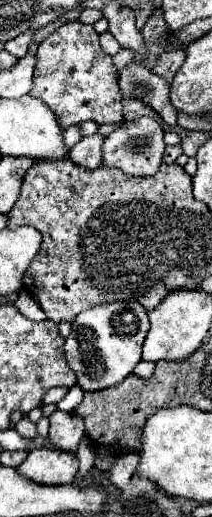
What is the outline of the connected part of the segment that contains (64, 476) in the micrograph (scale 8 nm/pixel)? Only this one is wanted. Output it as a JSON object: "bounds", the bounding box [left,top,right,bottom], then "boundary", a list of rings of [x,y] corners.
{"bounds":[18,449,78,485],"boundary":[[[32,449],[18,473],[38,485],[68,485],[78,471],[76,455],[60,449]]]}

